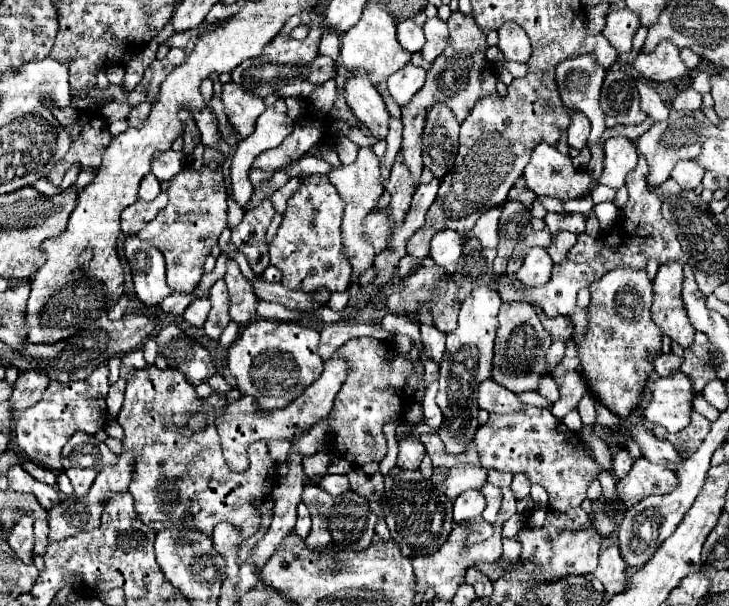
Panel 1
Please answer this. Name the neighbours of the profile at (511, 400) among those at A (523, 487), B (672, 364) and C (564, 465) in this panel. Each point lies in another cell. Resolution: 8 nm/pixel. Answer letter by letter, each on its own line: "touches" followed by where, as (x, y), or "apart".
A: apart
B: apart
C: touches (507, 413)

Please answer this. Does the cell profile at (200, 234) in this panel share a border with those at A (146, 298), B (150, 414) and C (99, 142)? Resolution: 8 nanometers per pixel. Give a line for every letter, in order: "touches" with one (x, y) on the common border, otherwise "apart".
A: touches (162, 256)
B: apart
C: apart

